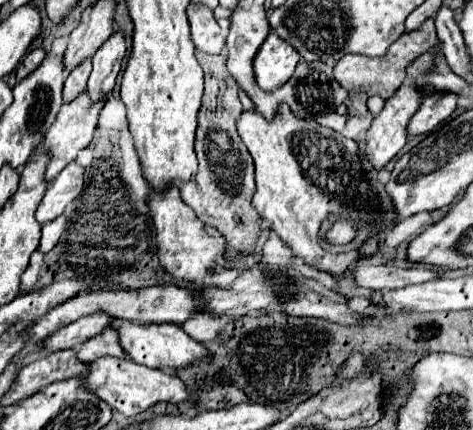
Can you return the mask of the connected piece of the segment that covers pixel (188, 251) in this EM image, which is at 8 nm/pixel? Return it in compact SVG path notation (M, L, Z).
M173 185L165 193L153 193L149 207L157 229L157 255L163 269L187 285L195 285L195 281L205 279L207 275L215 275L217 265L223 263L225 257L225 237L217 229L205 227L197 219L195 211L183 203L179 189Z

